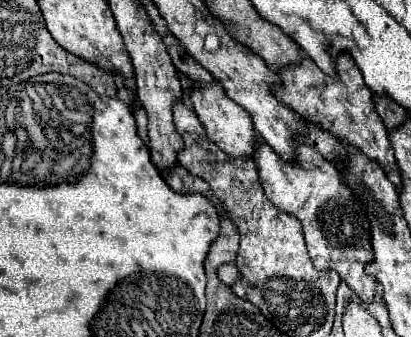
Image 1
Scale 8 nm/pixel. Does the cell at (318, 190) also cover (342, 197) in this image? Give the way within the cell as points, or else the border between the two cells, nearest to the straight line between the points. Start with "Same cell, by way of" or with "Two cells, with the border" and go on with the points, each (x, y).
Same cell, by way of (330, 192)

